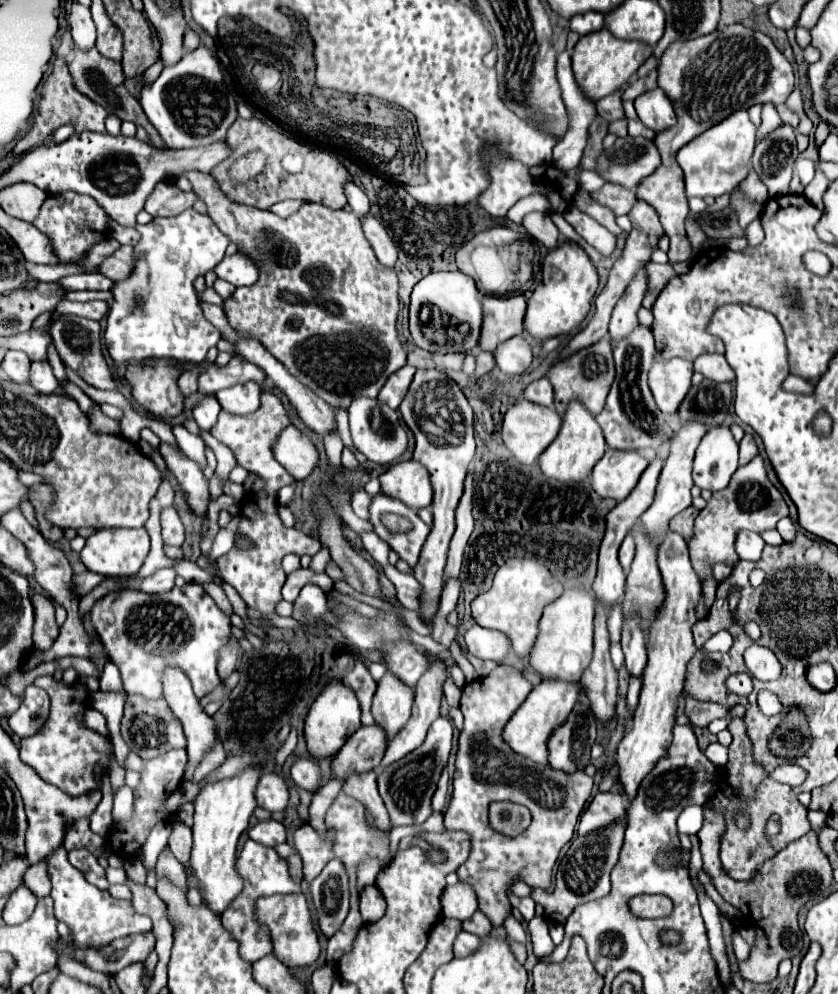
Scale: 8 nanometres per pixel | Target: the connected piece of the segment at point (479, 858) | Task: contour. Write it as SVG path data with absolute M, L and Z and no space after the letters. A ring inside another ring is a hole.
M498 664L488 676L466 684L460 700L464 730L460 734L452 779L452 800L444 812L444 826L449 830L468 830L468 834L472 834L472 854L456 874L460 882L466 882L476 892L478 910L488 916L492 926L502 926L512 912L508 898L508 886L512 882L522 880L528 886L544 890L550 887L558 854L562 846L573 838L580 812L584 810L592 790L592 778L584 772L560 774L558 770L552 770L552 766L526 762L526 758L512 754L512 750L504 746L500 730L532 688L532 682L528 682L520 670L508 664ZM476 758L482 762L478 781L474 774ZM503 800L524 804L532 812L532 824L526 834L522 832L514 840L490 828L488 822L488 806Z

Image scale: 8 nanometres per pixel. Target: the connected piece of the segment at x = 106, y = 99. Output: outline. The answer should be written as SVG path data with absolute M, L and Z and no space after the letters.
M74 48L74 60L68 64L68 68L70 68L70 74L72 74L72 78L74 78L76 88L78 88L80 92L84 92L92 102L104 106L110 114L116 114L118 118L132 120L132 122L138 126L138 130L140 130L140 140L142 140L142 142L152 144L152 146L156 146L156 148L166 148L166 144L162 142L160 134L154 130L154 126L152 126L150 120L146 118L146 114L144 114L140 102L126 90L126 86L124 86L124 80L126 80L126 78L124 78L124 72L122 72L120 62L112 62L112 60L108 60L108 58L102 58L96 48L92 48L88 54L80 54L80 50Z

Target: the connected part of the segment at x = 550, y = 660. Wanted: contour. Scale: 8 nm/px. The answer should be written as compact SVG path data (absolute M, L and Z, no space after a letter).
M564 590L564 594L544 608L538 624L538 638L530 650L530 666L542 676L556 676L568 682L578 682L592 660L594 636L594 596L586 590Z

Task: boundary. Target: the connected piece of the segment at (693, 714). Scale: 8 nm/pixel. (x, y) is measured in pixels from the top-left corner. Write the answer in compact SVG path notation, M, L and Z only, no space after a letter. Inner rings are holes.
M686 698L686 708L684 714L688 716L692 726L708 726L712 722L712 718L722 718L728 714L728 708L720 706L720 704L712 704L712 702L698 702L692 698Z

